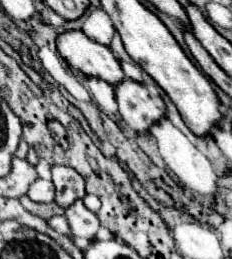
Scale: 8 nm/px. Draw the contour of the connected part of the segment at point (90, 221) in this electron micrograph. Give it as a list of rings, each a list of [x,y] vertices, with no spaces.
[[[75,201],[65,213],[65,219],[69,223],[69,229],[71,229],[71,237],[73,239],[81,239],[81,241],[87,241],[91,243],[95,237],[97,237],[97,231],[99,231],[99,219],[95,213],[91,213],[83,201]]]

